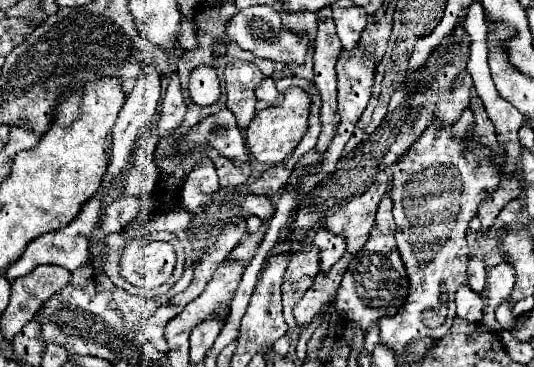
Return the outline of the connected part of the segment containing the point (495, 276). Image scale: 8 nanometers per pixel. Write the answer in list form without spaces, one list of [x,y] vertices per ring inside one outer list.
[[[500,262],[494,268],[490,268],[488,280],[486,280],[486,308],[480,324],[492,332],[500,332],[500,324],[494,312],[502,302],[510,300],[512,286],[514,286],[514,270],[510,264]]]

